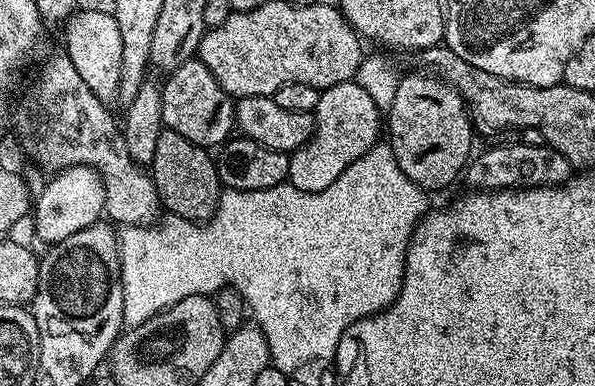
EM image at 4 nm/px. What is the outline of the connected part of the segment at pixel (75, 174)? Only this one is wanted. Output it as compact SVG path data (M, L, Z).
M67 166L51 178L54 179L39 194L37 191L32 202L34 230L45 244L68 240L68 236L95 225L103 217L106 208L102 177L93 166Z

